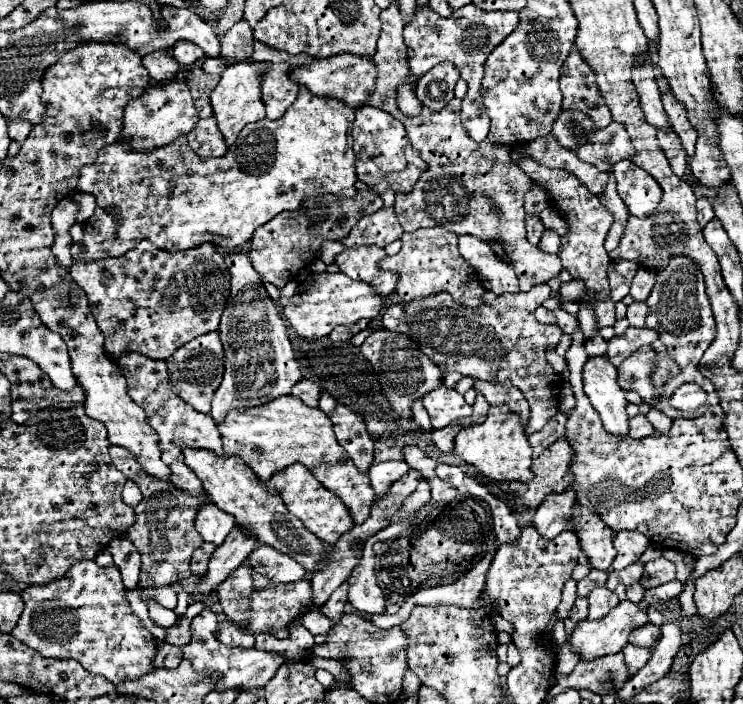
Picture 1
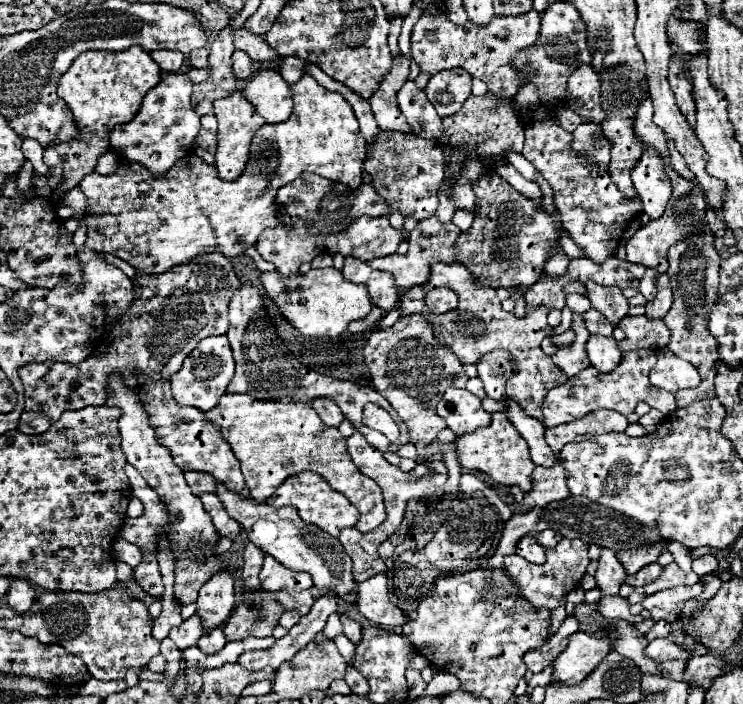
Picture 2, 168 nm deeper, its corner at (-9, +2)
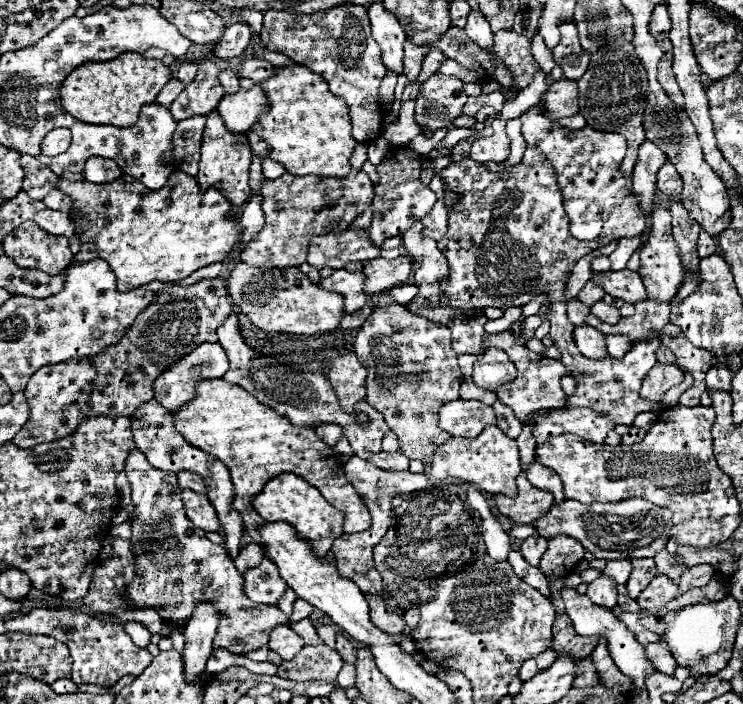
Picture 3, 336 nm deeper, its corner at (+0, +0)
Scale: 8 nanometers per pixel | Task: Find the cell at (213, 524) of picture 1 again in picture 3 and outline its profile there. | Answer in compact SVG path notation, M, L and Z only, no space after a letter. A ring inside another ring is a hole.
M183 490L183 506L185 506L187 518L201 530L205 530L205 532L219 530L217 512L205 494L197 494L193 490Z

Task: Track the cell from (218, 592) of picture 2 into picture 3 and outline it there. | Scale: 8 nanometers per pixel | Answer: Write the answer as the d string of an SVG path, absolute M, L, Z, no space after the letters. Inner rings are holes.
M201 602L197 604L193 618L185 626L185 650L183 650L183 664L185 664L185 680L191 682L205 672L205 662L211 656L213 638L219 626L219 616L213 604Z

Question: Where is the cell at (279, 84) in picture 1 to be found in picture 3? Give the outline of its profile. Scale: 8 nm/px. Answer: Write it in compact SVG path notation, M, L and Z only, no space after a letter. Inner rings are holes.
M253 86L251 90L235 92L223 96L223 100L217 104L217 112L227 124L229 132L249 132L253 122L259 118L261 112L267 112L267 96L259 86Z

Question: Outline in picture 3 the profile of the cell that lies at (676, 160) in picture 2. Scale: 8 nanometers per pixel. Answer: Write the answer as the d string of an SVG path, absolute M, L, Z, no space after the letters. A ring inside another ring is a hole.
M667 162L665 166L661 166L661 170L657 174L657 190L663 192L669 198L677 198L681 194L683 182L681 182L681 178L675 172L675 166L671 162Z

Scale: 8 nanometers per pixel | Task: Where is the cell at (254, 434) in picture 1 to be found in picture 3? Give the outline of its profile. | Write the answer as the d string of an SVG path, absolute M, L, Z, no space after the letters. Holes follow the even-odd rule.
M223 378L203 380L197 384L193 400L183 404L183 408L169 412L173 414L177 432L191 446L209 452L229 468L235 492L233 508L241 514L247 534L253 538L253 542L261 544L263 548L265 542L259 534L259 528L265 524L265 520L261 520L261 516L251 508L251 500L263 490L263 486L271 478L283 472L301 476L311 486L315 486L323 494L323 498L327 498L329 504L341 510L345 514L345 534L355 534L369 528L371 514L367 506L357 496L355 488L349 484L345 472L333 456L333 450L315 436L315 430L293 426L289 420L255 400L255 396L251 396L237 384L225 382Z

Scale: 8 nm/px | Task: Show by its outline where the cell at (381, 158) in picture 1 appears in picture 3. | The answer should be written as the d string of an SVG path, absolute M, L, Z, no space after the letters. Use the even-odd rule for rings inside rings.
M397 146L391 148L389 154L385 156L385 160L377 166L379 172L379 184L375 186L375 198L373 198L373 222L371 222L371 230L369 236L371 240L375 240L375 244L379 244L379 248L383 246L383 242L391 236L399 236L403 234L403 230L407 230L413 222L421 220L435 204L435 194L431 192L429 186L423 186L419 180L421 174L421 164L425 162L425 158L417 156L409 146Z

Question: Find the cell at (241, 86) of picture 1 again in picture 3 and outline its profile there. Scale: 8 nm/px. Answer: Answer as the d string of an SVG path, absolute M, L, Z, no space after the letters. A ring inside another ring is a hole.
M215 110L209 112L207 126L203 132L199 174L195 180L199 182L199 188L203 188L203 192L207 188L217 188L219 192L223 192L223 196L227 196L227 200L231 202L231 216L237 216L239 208L243 208L243 204L251 198L251 188L247 184L249 164L251 164L251 150L249 150L247 136L245 134L231 134L225 128L221 116Z

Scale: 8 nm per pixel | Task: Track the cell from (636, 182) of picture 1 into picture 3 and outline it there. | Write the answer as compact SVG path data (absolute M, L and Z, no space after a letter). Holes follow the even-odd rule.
M645 140L639 148L635 172L633 172L633 192L641 200L641 210L651 212L653 196L657 192L657 170L667 162L665 154L659 150L657 144Z

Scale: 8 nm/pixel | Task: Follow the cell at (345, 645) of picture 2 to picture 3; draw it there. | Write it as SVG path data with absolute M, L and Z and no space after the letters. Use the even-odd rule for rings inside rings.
M345 662L343 668L341 668L341 672L339 672L339 676L337 676L337 682L339 682L341 688L355 686L355 666L351 666L351 664Z

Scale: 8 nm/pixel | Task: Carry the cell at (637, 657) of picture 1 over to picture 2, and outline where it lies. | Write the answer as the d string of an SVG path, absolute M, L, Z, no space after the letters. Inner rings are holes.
M662 638L662 640L652 640L644 654L648 658L652 658L654 662L664 662L664 660L676 660L676 658L688 658L686 650L682 650L678 644L674 644L670 638Z

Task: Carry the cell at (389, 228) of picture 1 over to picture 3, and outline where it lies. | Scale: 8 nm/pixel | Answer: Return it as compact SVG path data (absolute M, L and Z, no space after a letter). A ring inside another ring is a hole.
M363 230L331 232L325 236L315 236L309 242L307 264L321 270L325 266L345 268L347 262L363 262L377 258L381 250L371 244L369 234Z

